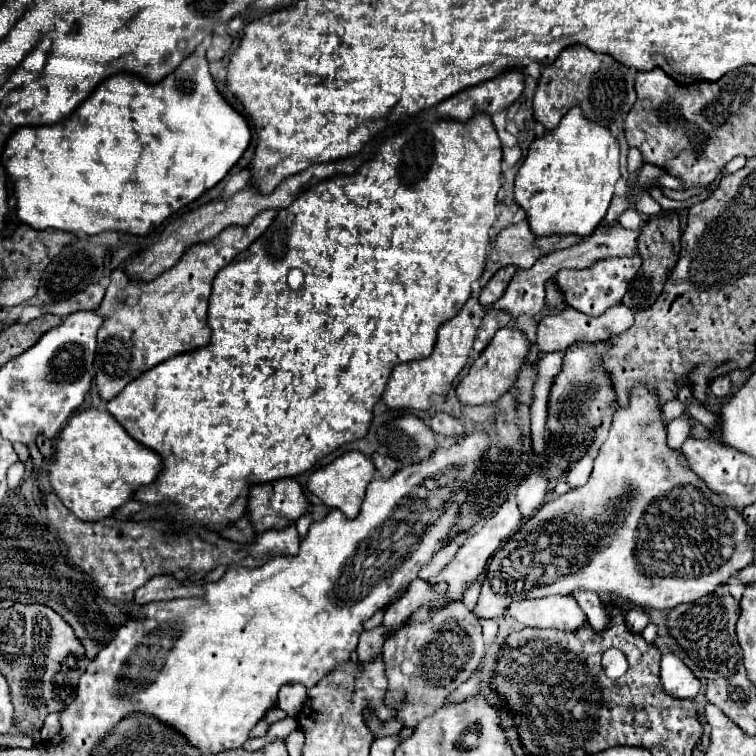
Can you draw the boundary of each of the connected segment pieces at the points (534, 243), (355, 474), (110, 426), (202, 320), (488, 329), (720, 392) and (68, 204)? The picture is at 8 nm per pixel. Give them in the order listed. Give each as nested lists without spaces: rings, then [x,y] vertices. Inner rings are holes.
[[[527,220],[513,224],[501,230],[495,238],[491,262],[487,262],[485,272],[481,276],[481,286],[485,286],[491,276],[503,266],[517,266],[517,268],[531,268],[535,260],[545,254],[553,254],[555,250],[563,250],[569,246],[577,246],[583,238],[575,234],[551,234],[551,236],[535,236],[527,224]]]
[[[351,450],[351,452],[343,454],[343,456],[339,456],[335,462],[327,464],[325,468],[315,470],[315,472],[309,476],[307,490],[309,490],[311,494],[315,494],[321,502],[325,502],[327,506],[343,510],[343,514],[345,514],[347,518],[355,518],[355,516],[359,514],[359,508],[361,508],[363,496],[365,496],[365,488],[367,488],[367,484],[371,482],[373,474],[375,474],[373,462],[371,462],[365,454],[361,454],[361,452],[357,452],[357,450]]]
[[[87,408],[71,416],[61,430],[55,460],[49,466],[49,478],[59,500],[79,520],[93,522],[111,516],[135,498],[137,490],[153,484],[161,470],[161,456],[133,440],[107,410]]]
[[[265,210],[245,228],[231,226],[211,242],[193,244],[173,268],[165,270],[151,282],[127,280],[121,268],[111,274],[111,284],[99,306],[103,324],[97,334],[95,356],[95,384],[103,400],[117,396],[131,380],[139,378],[145,368],[153,368],[179,352],[189,352],[209,344],[211,328],[207,324],[207,304],[215,274],[239,252],[249,248],[267,230],[275,214],[277,210]]]
[[[489,310],[489,312],[485,314],[485,318],[483,318],[479,330],[477,330],[477,338],[475,338],[475,346],[473,346],[473,348],[475,348],[477,352],[481,352],[481,350],[491,342],[493,334],[495,334],[499,328],[509,326],[509,322],[511,322],[509,312]]]
[[[729,375],[717,377],[709,387],[711,392],[718,398],[726,398],[731,393],[731,380]]]
[[[191,54],[189,58],[185,58],[177,70],[173,74],[169,74],[167,78],[163,78],[157,84],[149,84],[147,80],[141,80],[141,76],[133,76],[133,74],[115,74],[109,76],[109,80],[103,80],[93,92],[91,96],[81,104],[81,108],[77,108],[69,118],[65,118],[59,124],[53,126],[23,126],[17,128],[1,154],[1,162],[3,168],[7,172],[7,176],[13,180],[13,194],[17,200],[17,218],[23,224],[29,224],[31,228],[55,228],[55,230],[65,230],[65,232],[85,232],[85,234],[101,234],[107,230],[117,230],[117,232],[129,232],[129,234],[147,234],[153,228],[157,228],[165,218],[169,218],[173,212],[177,212],[179,208],[187,206],[189,202],[193,202],[195,198],[199,198],[207,188],[213,188],[219,180],[225,178],[225,174],[231,170],[231,166],[243,156],[245,148],[249,146],[251,140],[251,132],[247,126],[247,120],[235,112],[225,100],[223,96],[217,92],[213,78],[209,74],[209,66],[207,60],[203,56]]]

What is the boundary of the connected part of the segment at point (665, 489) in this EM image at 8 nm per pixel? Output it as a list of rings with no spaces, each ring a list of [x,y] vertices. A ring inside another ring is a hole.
[[[637,386],[633,388],[629,406],[615,410],[609,436],[595,458],[589,482],[543,504],[491,558],[473,614],[477,618],[501,618],[513,600],[531,600],[549,594],[569,596],[573,590],[615,594],[639,608],[673,608],[683,602],[695,602],[753,562],[753,544],[745,536],[747,530],[749,526],[741,514],[709,490],[695,472],[685,468],[685,458],[679,450],[667,446],[661,408],[651,390]],[[591,522],[599,524],[599,534],[587,528]],[[563,526],[571,532],[561,532]]]

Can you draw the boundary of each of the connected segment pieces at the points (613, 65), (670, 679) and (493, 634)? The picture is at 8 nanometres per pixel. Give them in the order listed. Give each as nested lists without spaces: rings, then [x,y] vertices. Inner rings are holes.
[[[571,46],[565,48],[559,58],[553,64],[543,66],[541,78],[535,92],[535,118],[547,128],[555,128],[559,124],[559,118],[579,104],[585,112],[585,116],[597,124],[611,126],[621,114],[627,114],[629,108],[635,102],[635,72],[617,62],[609,54],[595,54],[585,46]]]
[[[665,654],[661,658],[661,684],[673,698],[695,698],[701,686],[693,672],[675,654]]]
[[[481,620],[481,626],[483,626],[483,636],[485,636],[485,644],[487,646],[493,646],[495,638],[497,638],[497,632],[499,632],[499,626],[495,620]]]

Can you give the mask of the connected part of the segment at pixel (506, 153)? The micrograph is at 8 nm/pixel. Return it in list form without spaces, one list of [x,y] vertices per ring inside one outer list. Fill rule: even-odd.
[[[503,146],[503,162],[505,162],[507,166],[513,168],[519,160],[521,160],[521,148],[519,148],[519,146],[515,146],[515,148]]]

